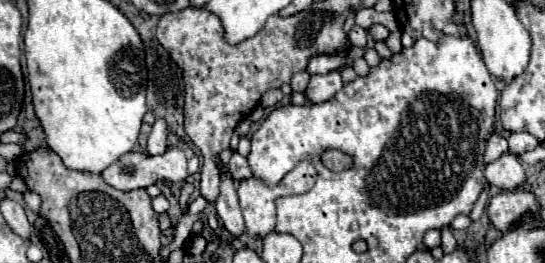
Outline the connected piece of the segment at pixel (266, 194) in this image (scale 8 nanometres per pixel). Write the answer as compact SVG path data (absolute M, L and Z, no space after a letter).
M258 177L242 179L238 185L238 197L244 223L250 235L264 237L274 231L278 193L272 187L268 187Z

